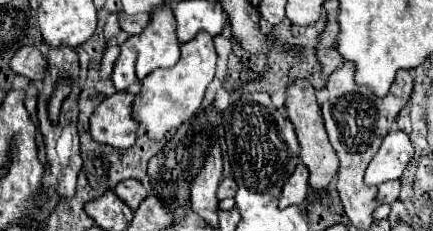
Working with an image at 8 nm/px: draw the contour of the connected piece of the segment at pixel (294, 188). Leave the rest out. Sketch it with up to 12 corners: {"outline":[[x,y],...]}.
{"outline":[[298,164],[280,194],[280,208],[308,196],[308,168]]}

